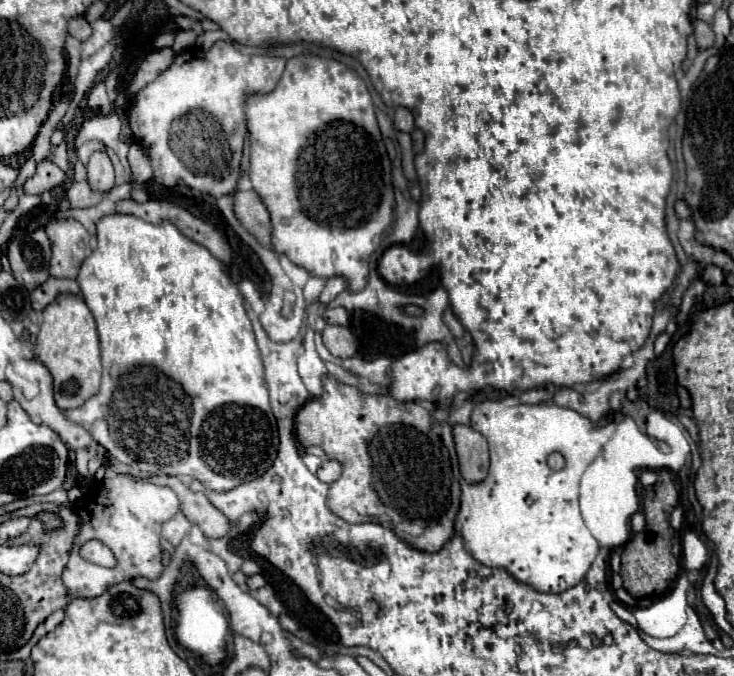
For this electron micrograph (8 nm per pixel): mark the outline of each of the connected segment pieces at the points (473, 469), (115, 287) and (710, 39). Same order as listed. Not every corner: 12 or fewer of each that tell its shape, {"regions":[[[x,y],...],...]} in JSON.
{"regions":[[[452,426],[466,482],[488,474],[488,444],[474,428]],[[168,220],[76,280],[114,460],[216,492],[278,452],[244,298]],[[694,22],[694,38],[700,48],[714,44],[714,32],[706,22]]]}

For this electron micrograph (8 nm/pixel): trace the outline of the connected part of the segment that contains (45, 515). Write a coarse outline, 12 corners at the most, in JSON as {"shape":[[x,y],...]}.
{"shape":[[40,512],[40,522],[48,532],[64,526],[56,512]]}

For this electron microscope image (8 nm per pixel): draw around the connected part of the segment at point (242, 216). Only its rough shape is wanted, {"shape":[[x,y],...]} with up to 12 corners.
{"shape":[[238,190],[236,218],[272,246],[272,222],[254,190]]}

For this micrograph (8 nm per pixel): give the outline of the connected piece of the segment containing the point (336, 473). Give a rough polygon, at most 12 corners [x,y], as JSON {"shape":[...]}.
{"shape":[[328,458],[316,476],[322,482],[334,482],[342,474],[342,464]]}

